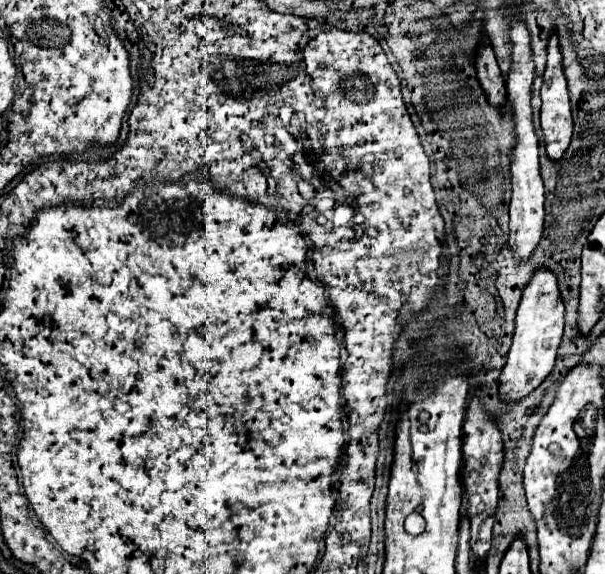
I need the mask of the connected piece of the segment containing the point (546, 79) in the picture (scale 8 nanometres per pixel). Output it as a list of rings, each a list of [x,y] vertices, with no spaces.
[[[553,30],[549,34],[549,44],[547,44],[547,68],[543,74],[543,86],[541,86],[541,130],[545,134],[545,142],[547,142],[547,156],[551,160],[559,160],[569,142],[571,142],[571,134],[573,134],[573,118],[571,118],[571,102],[569,102],[569,90],[567,90],[567,78],[563,74],[563,64],[561,64],[561,48],[559,48],[559,36]]]

